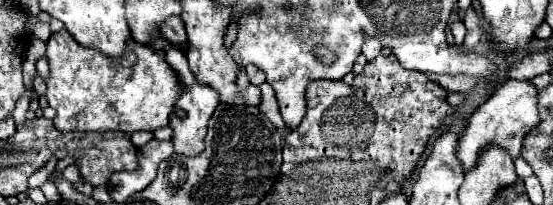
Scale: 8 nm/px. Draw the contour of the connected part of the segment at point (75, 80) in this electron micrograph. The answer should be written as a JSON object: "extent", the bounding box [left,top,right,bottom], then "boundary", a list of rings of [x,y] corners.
{"extent":[46,30,184,132],"boundary":[[[66,30],[54,32],[48,40],[46,48],[48,64],[50,64],[50,78],[48,78],[48,90],[46,100],[48,106],[56,110],[54,116],[54,128],[60,132],[138,132],[138,130],[156,130],[162,126],[168,126],[168,116],[174,112],[174,104],[178,96],[184,92],[184,86],[180,84],[176,72],[164,58],[164,50],[154,50],[152,46],[134,42],[132,38],[126,42],[126,48],[120,58],[106,56],[104,52],[96,48],[80,46],[72,34]]]}

